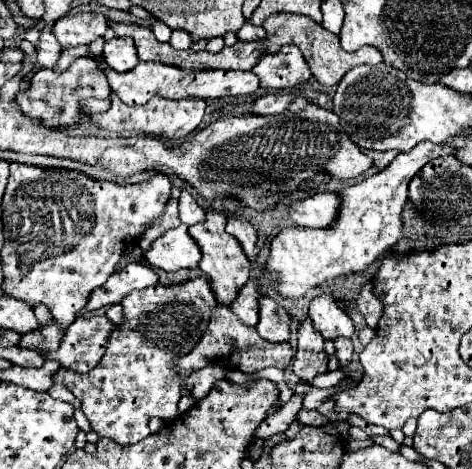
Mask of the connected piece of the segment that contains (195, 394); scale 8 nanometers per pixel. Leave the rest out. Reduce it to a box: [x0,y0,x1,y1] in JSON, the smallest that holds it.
[184,365,228,401]

